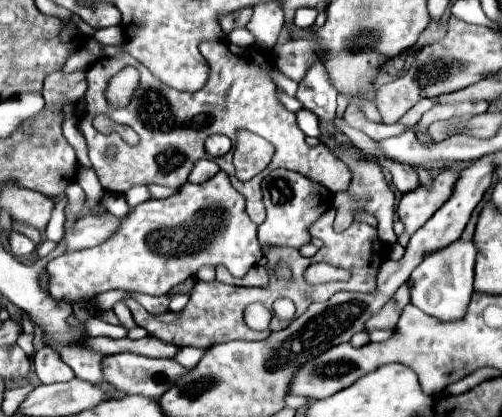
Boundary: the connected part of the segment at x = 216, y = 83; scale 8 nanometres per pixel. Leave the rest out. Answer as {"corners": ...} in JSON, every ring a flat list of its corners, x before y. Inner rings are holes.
{"corners":[[204,40,206,44,200,46,200,52,202,56,208,60,210,64,210,78,206,82,206,86,198,92,180,92,180,90,174,90,174,88,168,88,168,86,162,86,158,82,158,78,154,78,140,62,136,62,130,54,126,52,120,52,122,56,118,58,106,58,102,56,100,60,96,60,88,70,86,70,86,82,88,82,88,90,86,90,86,102,88,102,88,114,84,116,84,120,80,120,78,128,82,130,86,142,88,142,88,158,92,162,92,168,102,184,102,188,106,192,126,192,130,190,132,186,136,184,160,184,160,186,170,186,170,188,180,188,194,162,200,160,200,158,208,158,206,150,204,150,204,140,210,136,210,134,226,134,230,140,236,140,238,132,240,130,250,130,266,140,270,140,276,148,276,154,270,162,268,168,292,168,294,172,300,172,316,182,320,182,322,186,326,186,328,190,332,192,344,192,348,186,350,186,350,180,352,180,352,172,350,168,334,158,334,154,326,148,326,144,318,144,318,146,308,146,306,144,306,136,304,132,298,128,296,124,296,114,288,112,282,104,278,104,276,100,276,86,268,74,272,62,270,58,266,58,258,48,240,48,240,46,234,46,232,42,226,42,226,40],[124,66,134,66,138,72,140,72,140,86,132,98,132,102,126,106,126,108,120,108,120,110,114,110,108,106,106,98,104,98,104,90,106,90,106,84,108,80,118,72,122,70],[98,114,106,114,110,120,114,122,122,122,122,124,128,124,130,128,134,128,140,136,140,144,128,148,128,144,120,138,120,136,106,136,106,134,100,134,94,126,92,126,92,120,98,116],[114,148,114,158,108,156,108,150]]}

